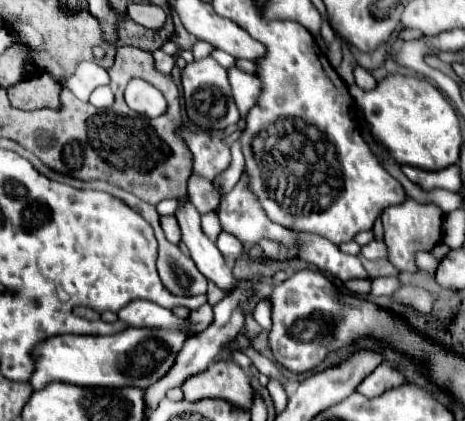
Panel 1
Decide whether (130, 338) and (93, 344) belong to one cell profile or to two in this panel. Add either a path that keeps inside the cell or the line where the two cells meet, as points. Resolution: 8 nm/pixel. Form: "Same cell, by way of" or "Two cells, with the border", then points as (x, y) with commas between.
Same cell, by way of (109, 339)

